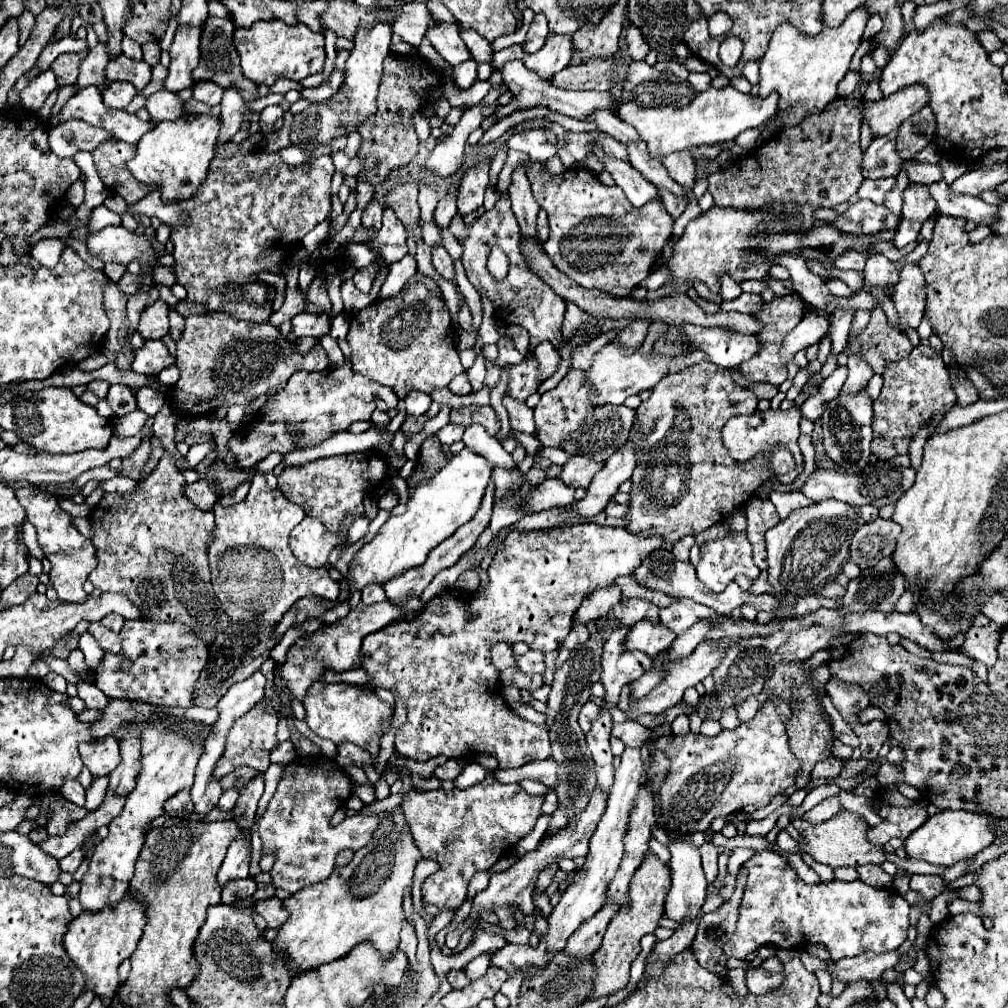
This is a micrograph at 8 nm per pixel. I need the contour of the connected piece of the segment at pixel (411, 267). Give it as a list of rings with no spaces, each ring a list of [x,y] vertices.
[[[407,253],[399,263],[393,263],[393,265],[377,263],[377,265],[379,265],[377,275],[381,275],[381,271],[387,269],[385,281],[383,281],[381,291],[379,291],[379,299],[397,295],[397,293],[401,291],[401,287],[417,273],[417,259],[415,259],[415,255],[411,255],[411,253]]]

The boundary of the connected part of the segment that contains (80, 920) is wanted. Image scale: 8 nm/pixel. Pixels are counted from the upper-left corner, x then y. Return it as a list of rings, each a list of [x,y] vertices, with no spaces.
[[[125,895],[125,899],[117,903],[117,907],[107,907],[105,911],[97,911],[97,915],[93,915],[91,911],[83,911],[67,927],[63,947],[83,971],[85,989],[91,989],[95,995],[99,995],[105,1005],[109,1005],[117,993],[119,987],[117,969],[125,959],[133,955],[137,941],[143,935],[143,925],[145,925],[145,903],[141,903],[141,899],[137,897]]]

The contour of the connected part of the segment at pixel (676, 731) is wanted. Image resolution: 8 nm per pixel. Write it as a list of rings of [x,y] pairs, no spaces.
[[[679,715],[671,723],[671,731],[673,731],[673,735],[687,735],[689,733],[689,719],[687,719],[687,715]]]

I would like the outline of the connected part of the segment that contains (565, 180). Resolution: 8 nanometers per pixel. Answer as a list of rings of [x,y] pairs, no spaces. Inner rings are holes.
[[[535,165],[529,171],[529,181],[537,203],[549,217],[551,235],[543,243],[545,253],[561,273],[585,289],[601,289],[613,297],[627,297],[653,271],[657,257],[673,235],[675,219],[665,211],[661,199],[651,199],[637,209],[627,201],[621,187],[603,185],[585,167],[573,167],[551,177]]]

